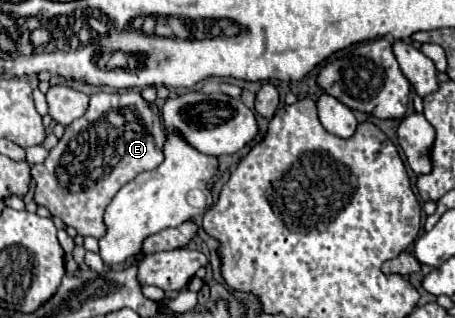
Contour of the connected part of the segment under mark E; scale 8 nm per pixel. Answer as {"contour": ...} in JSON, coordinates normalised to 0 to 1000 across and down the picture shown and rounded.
{"contour":[[[211,292],[198,305],[193,349],[145,399],[101,506],[70,519],[70,557],[79,563],[75,626],[119,682],[163,714],[171,739],[220,752],[229,739],[229,651],[303,544],[343,531],[360,506],[360,443],[352,349],[338,324],[316,318],[308,292]]]}

